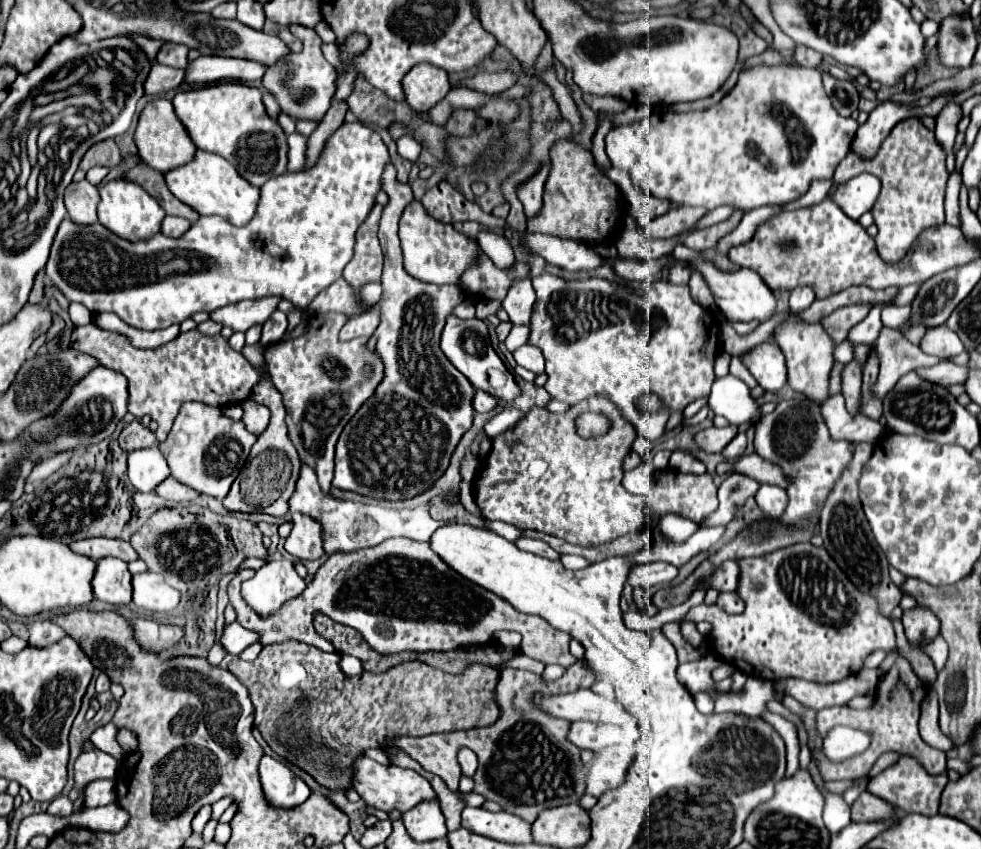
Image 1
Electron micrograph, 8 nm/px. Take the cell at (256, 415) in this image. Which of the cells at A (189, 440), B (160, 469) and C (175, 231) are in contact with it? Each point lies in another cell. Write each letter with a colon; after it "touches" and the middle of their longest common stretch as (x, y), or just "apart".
A: touches (247, 428)
B: apart
C: apart

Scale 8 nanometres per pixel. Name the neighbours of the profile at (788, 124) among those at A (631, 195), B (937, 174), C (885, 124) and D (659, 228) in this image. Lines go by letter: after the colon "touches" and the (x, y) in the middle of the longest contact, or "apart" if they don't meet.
A: touches (641, 188)
B: touches (838, 163)
C: touches (853, 137)
D: touches (693, 206)

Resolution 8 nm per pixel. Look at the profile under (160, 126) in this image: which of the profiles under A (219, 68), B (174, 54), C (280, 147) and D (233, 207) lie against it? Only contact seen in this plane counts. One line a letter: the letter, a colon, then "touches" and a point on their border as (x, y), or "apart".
A: apart
B: apart
C: touches (182, 123)
D: touches (183, 164)

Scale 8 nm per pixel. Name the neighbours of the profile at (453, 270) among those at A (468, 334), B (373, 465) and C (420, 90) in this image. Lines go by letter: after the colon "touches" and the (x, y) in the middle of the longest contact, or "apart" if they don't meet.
A: apart
B: touches (402, 254)
C: apart

